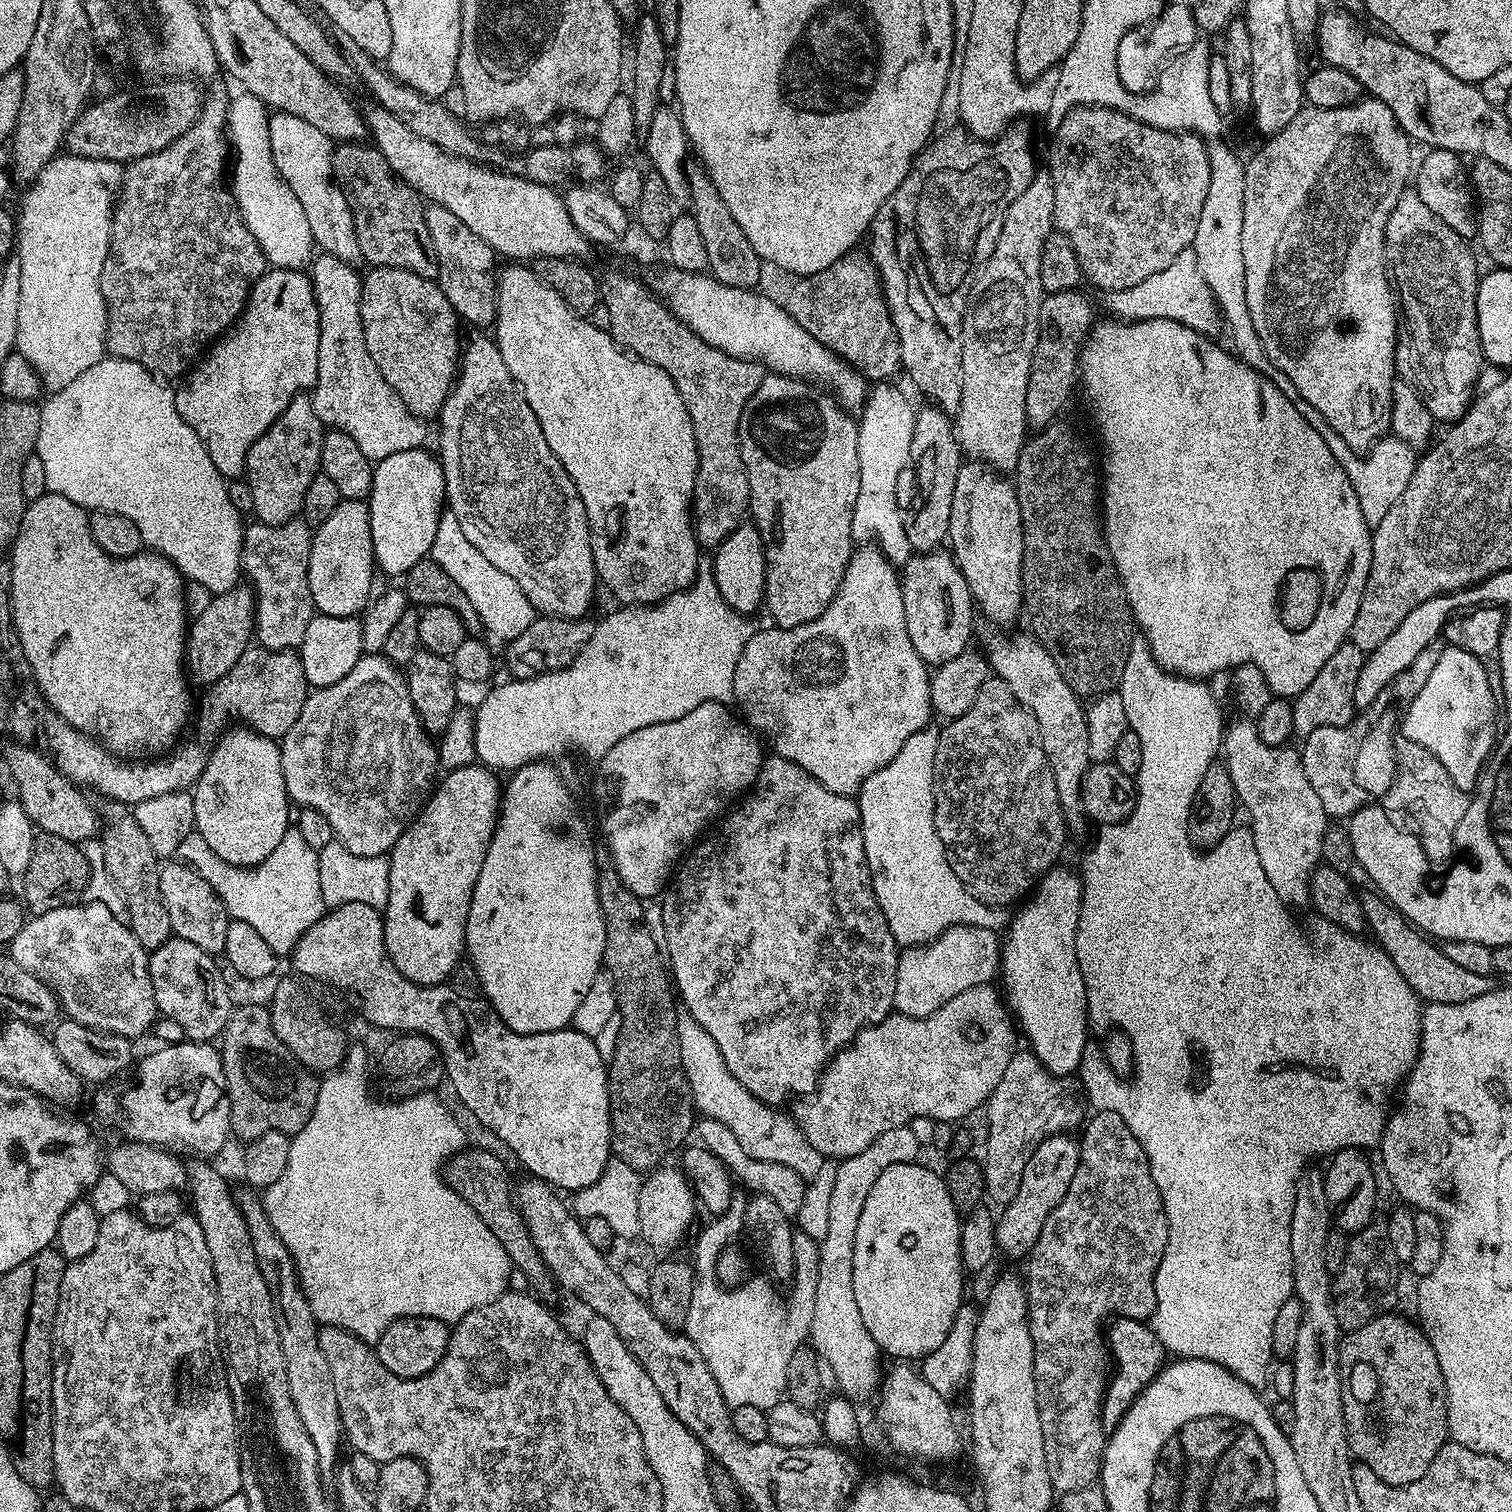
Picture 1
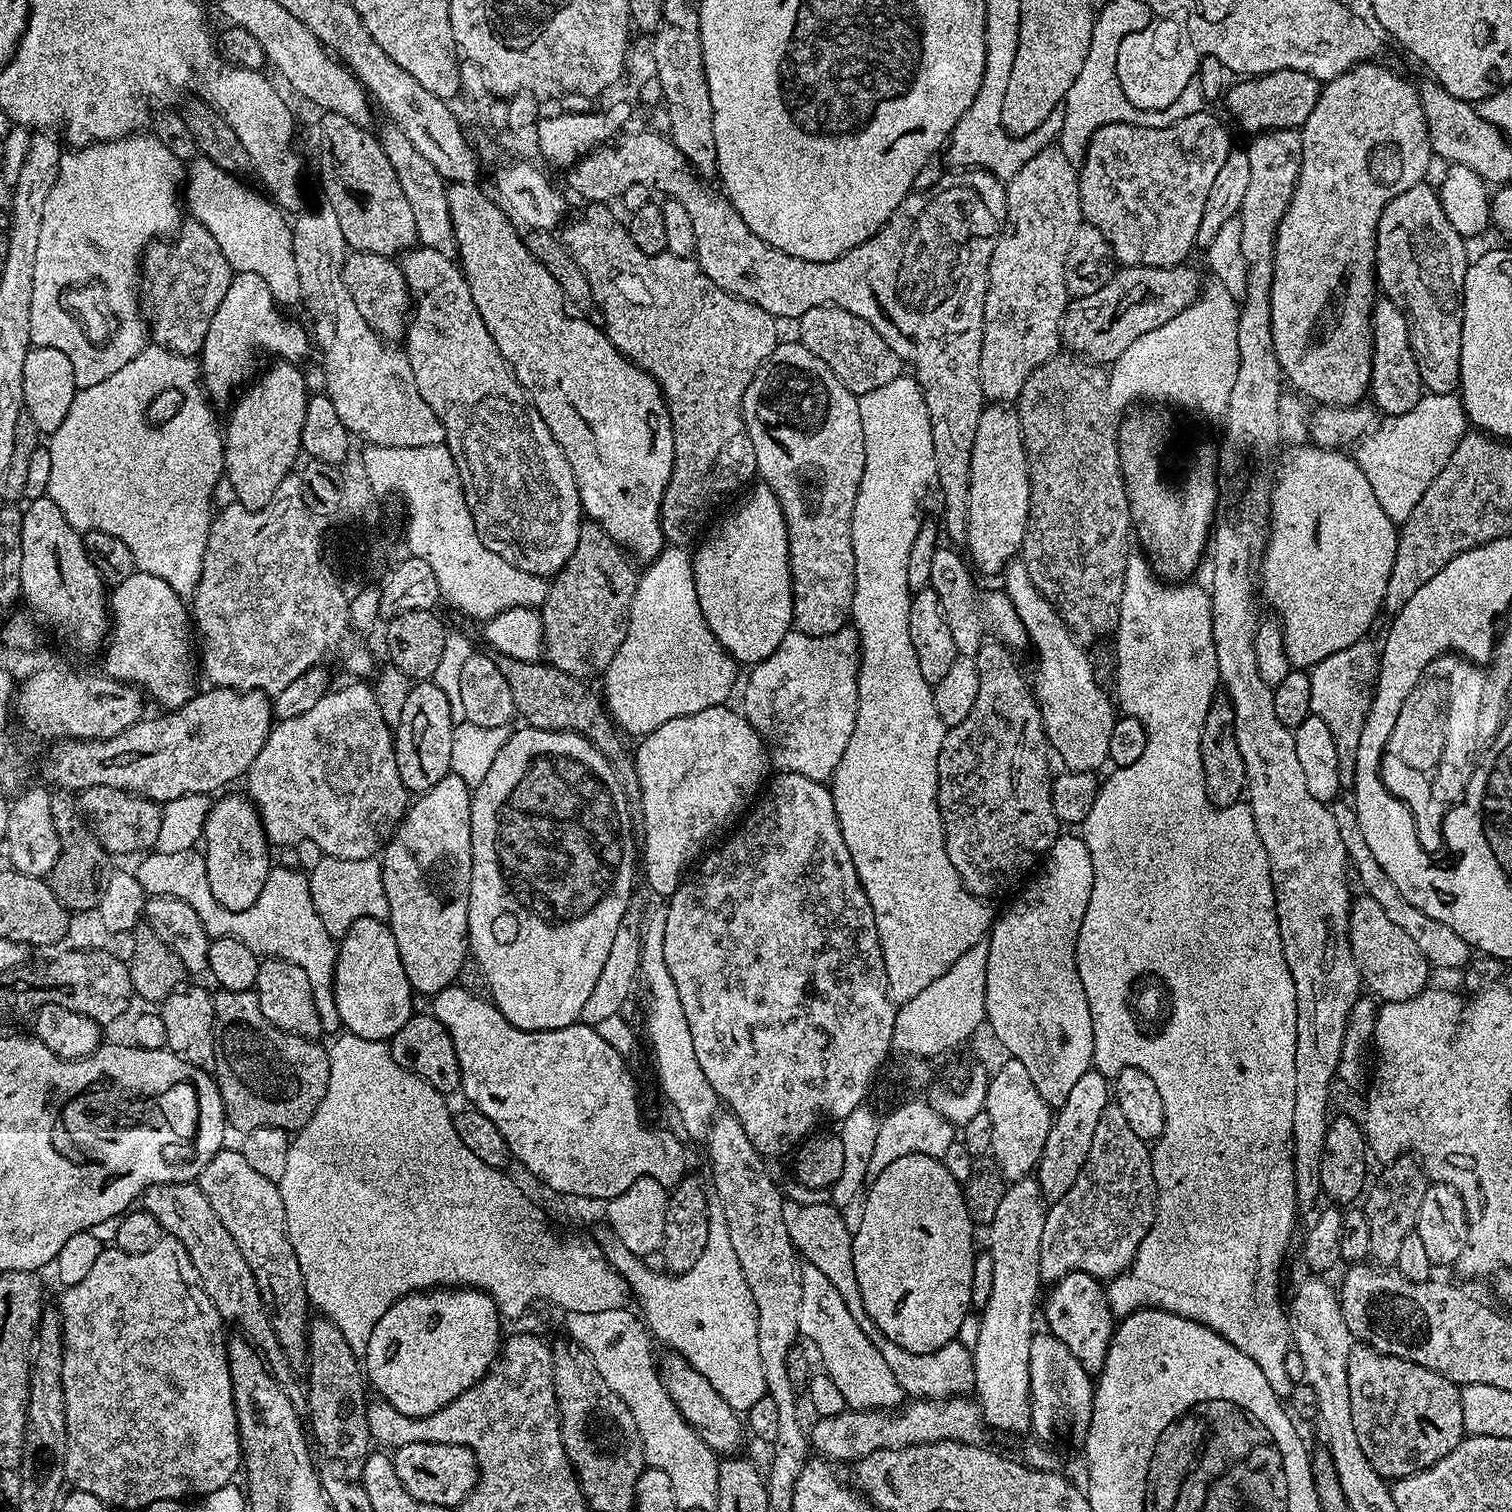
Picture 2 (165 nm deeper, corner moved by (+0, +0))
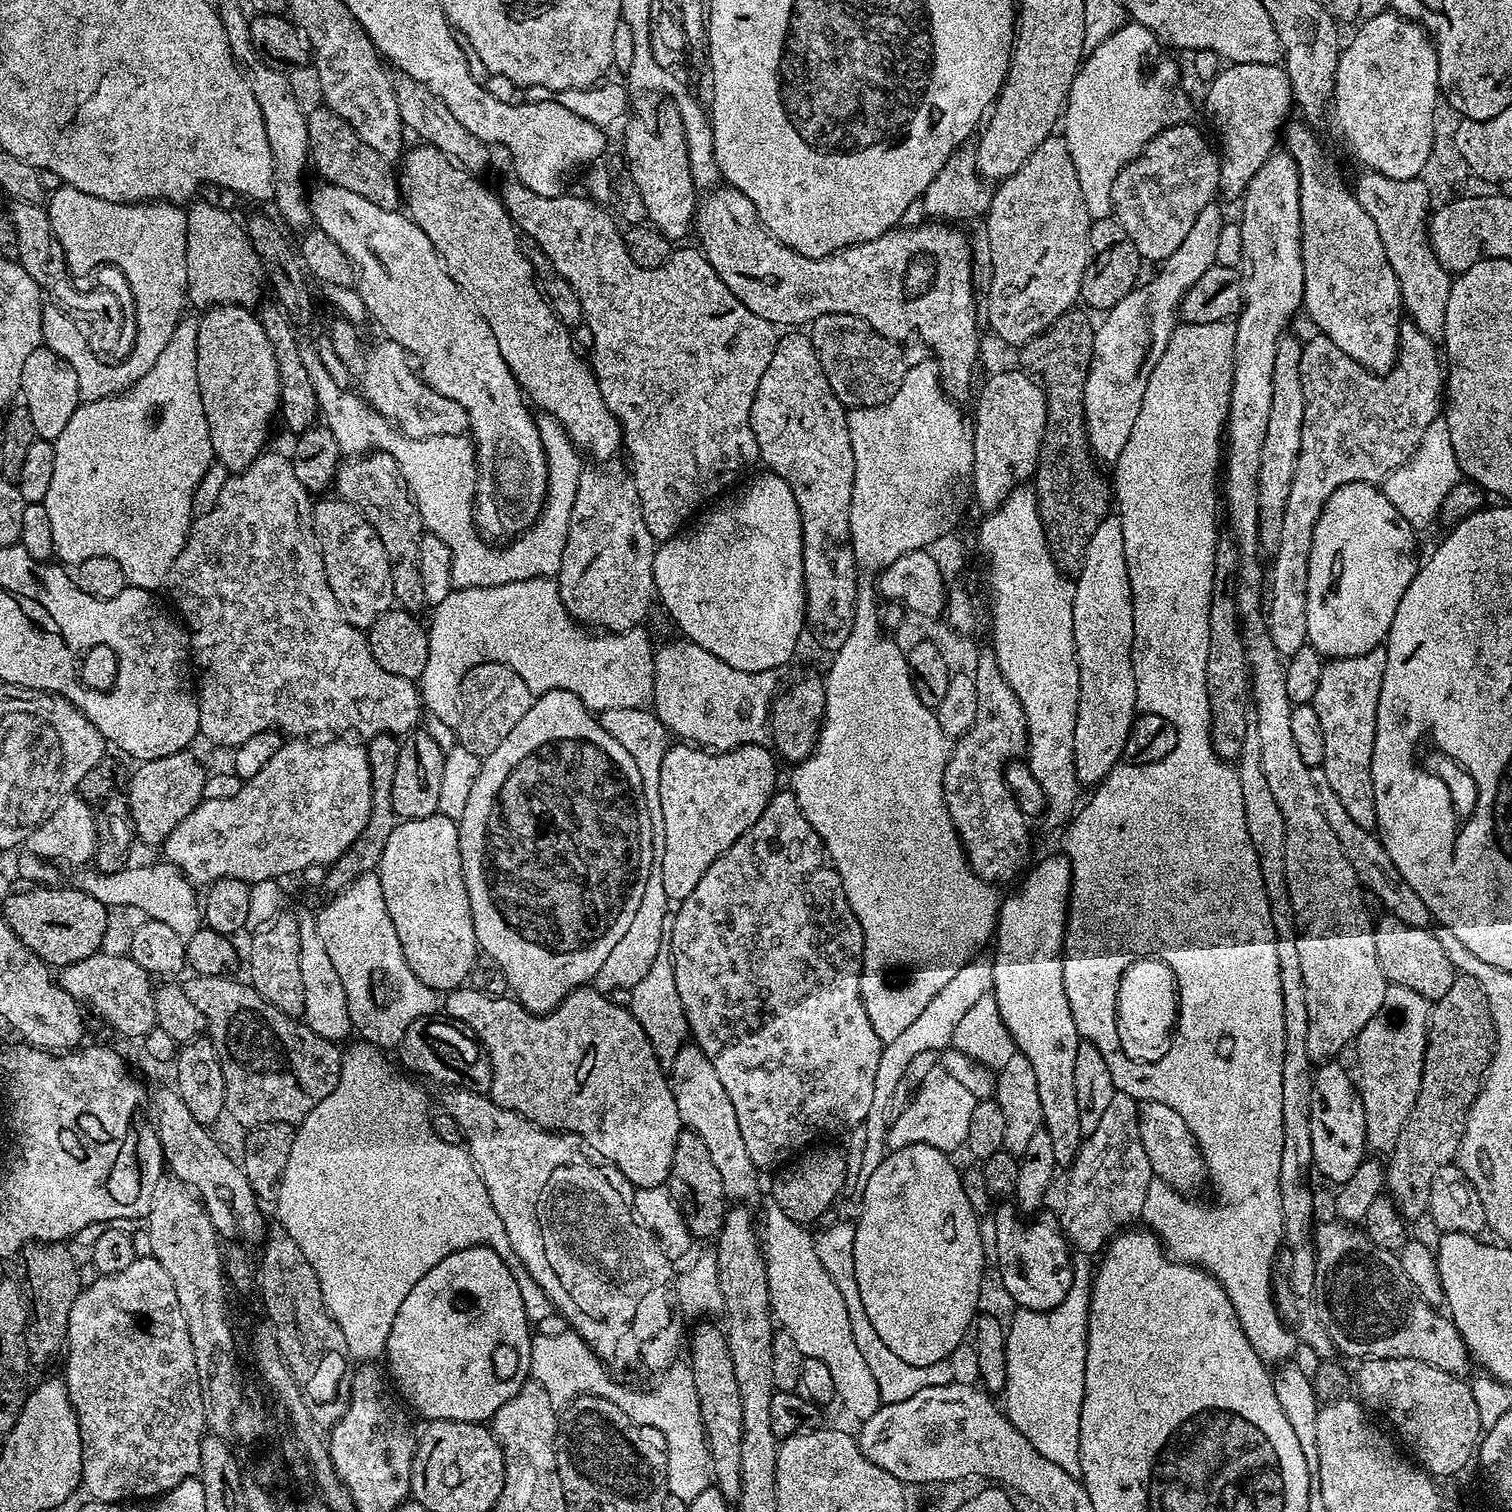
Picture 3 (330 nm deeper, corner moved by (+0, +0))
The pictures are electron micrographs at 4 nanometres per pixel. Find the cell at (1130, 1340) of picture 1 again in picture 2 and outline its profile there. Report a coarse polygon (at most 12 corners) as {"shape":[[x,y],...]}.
{"shape":[[1071,1272],[1042,1300],[1047,1331],[1089,1374],[1114,1317],[1101,1281]]}

